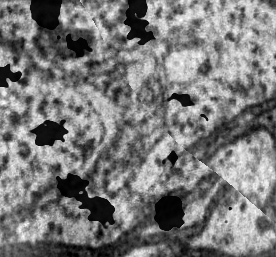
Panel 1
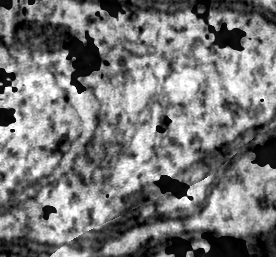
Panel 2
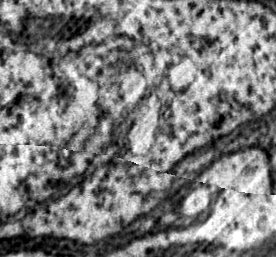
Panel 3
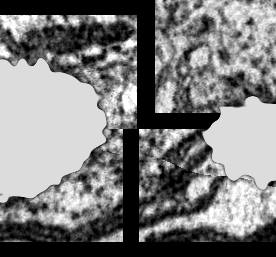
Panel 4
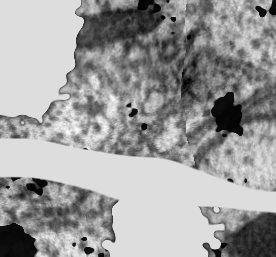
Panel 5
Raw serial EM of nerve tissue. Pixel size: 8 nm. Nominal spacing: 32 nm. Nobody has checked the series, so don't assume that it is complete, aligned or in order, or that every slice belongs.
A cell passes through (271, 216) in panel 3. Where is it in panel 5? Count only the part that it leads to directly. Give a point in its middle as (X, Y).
(248, 166)

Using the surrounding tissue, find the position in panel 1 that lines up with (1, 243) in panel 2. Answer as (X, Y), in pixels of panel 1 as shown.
(25, 248)

